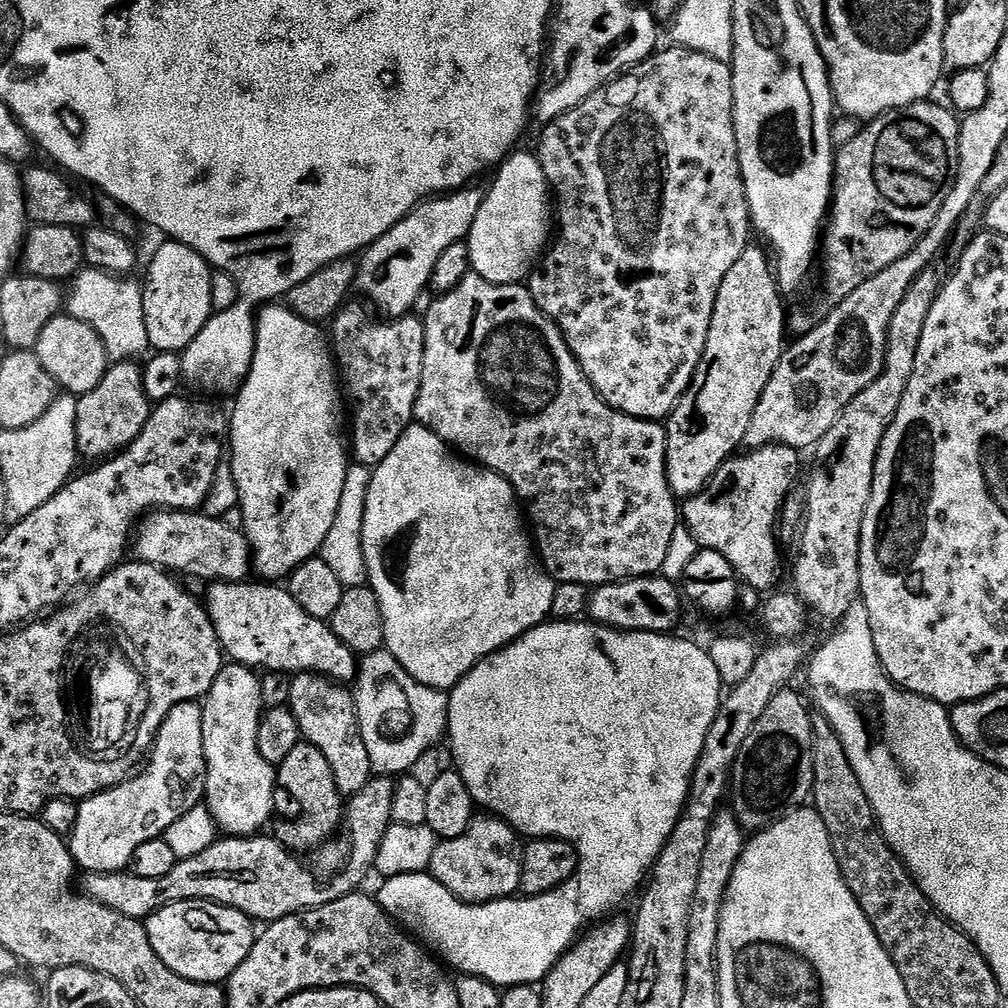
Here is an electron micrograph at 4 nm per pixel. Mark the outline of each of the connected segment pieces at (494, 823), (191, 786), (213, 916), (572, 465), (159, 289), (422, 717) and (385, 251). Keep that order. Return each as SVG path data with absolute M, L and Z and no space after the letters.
M491 814L473 819L472 825L466 830L466 834L458 834L458 838L440 840L434 850L431 875L436 877L450 894L454 894L463 904L491 904L493 900L507 900L515 897L520 892L520 875L522 866L522 840L515 828Z
M196 702L173 704L165 712L148 765L137 776L79 801L70 847L72 859L85 873L125 871L142 842L161 839L184 812L204 800L208 766L204 763L203 707Z
M212 900L174 902L148 917L146 927L150 946L154 946L154 954L158 954L161 962L170 966L170 970L174 970L174 974L199 984L223 985L227 982L234 974L234 970L238 970L238 966L242 966L242 962L246 962L258 935L258 928L252 917L244 912L239 912L237 908L228 908L225 904L215 904Z
M469 274L449 292L437 295L436 301L428 308L428 313L423 313L424 322L424 365L422 366L422 382L420 383L420 393L416 399L416 415L415 423L421 424L423 428L428 428L434 434L438 434L438 438L442 438L448 444L449 448L455 450L459 455L477 463L483 464L489 468L491 472L496 472L502 478L506 478L510 482L510 486L516 491L517 497L522 501L523 507L526 509L527 519L530 521L530 532L534 537L535 547L538 549L539 559L542 561L542 567L553 580L565 584L566 582L574 582L575 584L583 584L585 586L599 586L602 584L613 584L619 580L632 580L635 576L655 576L661 571L660 568L668 560L668 555L672 552L672 539L676 536L676 524L678 528L678 497L672 492L672 488L668 485L668 429L663 423L654 420L639 420L625 412L614 410L608 405L603 398L596 393L594 386L586 378L586 374L582 370L582 366L574 358L574 354L570 350L570 346L566 342L563 330L557 326L541 308L536 305L531 292L523 283L518 284L491 284L486 282L486 278Z
M175 242L164 245L152 256L148 264L148 277L142 280L144 317L149 349L156 352L183 353L184 345L194 342L214 315L210 302L210 282L213 267L190 246Z
M385 648L371 652L359 661L352 693L359 718L360 736L366 745L373 775L390 778L411 771L411 767L447 733L449 695L443 689L423 686Z
M465 186L458 192L449 192L421 200L405 220L386 230L382 238L378 238L369 248L364 249L358 260L356 288L364 291L372 299L372 304L381 312L379 313L381 317L399 318L409 315L415 309L412 307L419 302L424 288L426 292L431 285L434 265L438 262L438 257L449 246L467 241L470 230L474 226L474 218L478 218L478 210L484 201L484 192L472 187L476 186Z

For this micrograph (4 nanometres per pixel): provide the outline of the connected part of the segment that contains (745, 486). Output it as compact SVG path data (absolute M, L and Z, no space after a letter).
M777 443L745 453L745 456L733 455L702 491L683 501L682 524L688 527L689 534L700 543L701 549L709 548L722 554L741 581L752 580L754 587L768 588L780 576L776 519L784 499L796 484L801 453Z

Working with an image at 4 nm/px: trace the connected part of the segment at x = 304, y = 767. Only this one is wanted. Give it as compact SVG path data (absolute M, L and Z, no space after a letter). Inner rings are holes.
M307 742L296 744L278 766L278 784L283 791L285 788L292 795L293 802L300 807L300 813L274 829L277 842L293 853L305 854L311 848L319 849L337 835L336 828L338 832L344 819L346 800L334 782L332 767L330 762L326 762L322 750Z

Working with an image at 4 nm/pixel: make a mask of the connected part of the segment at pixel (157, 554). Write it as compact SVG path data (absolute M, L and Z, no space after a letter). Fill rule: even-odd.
M157 510L149 512L139 521L134 532L135 559L141 564L152 564L156 568L163 568L172 574L185 572L188 576L197 576L203 582L225 580L231 584L244 582L249 579L248 571L253 571L252 548L248 545L248 538L243 531L226 526L222 519L206 516L203 511L193 510L182 512L179 510Z

